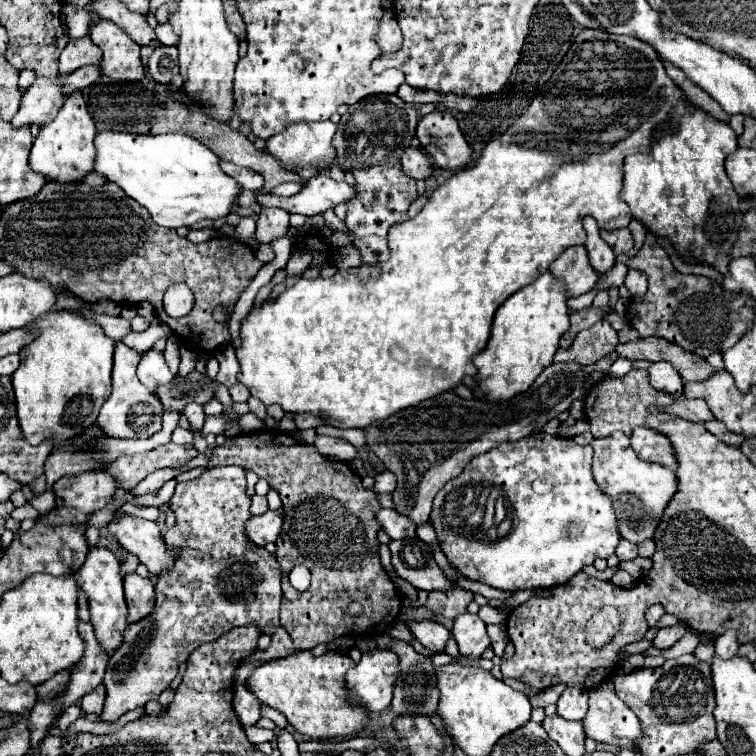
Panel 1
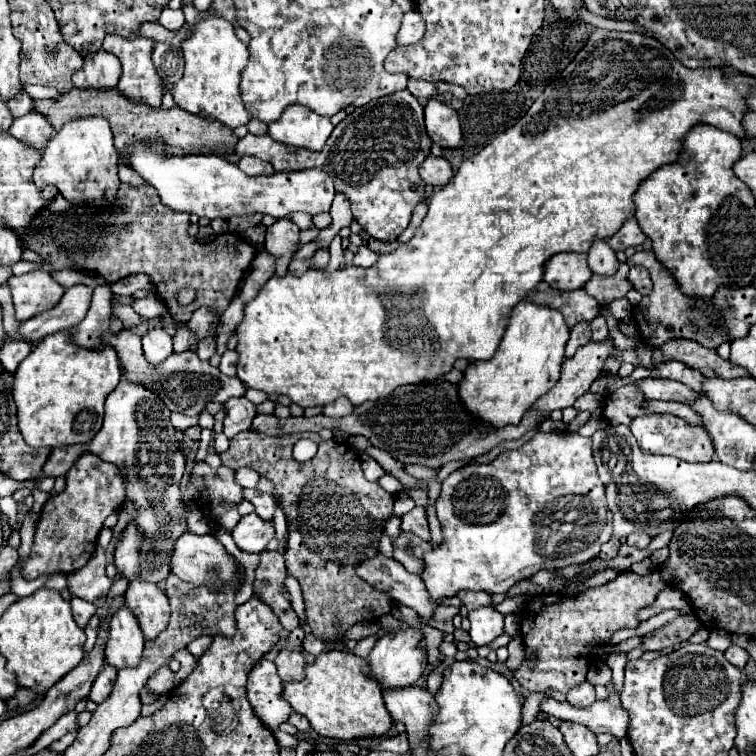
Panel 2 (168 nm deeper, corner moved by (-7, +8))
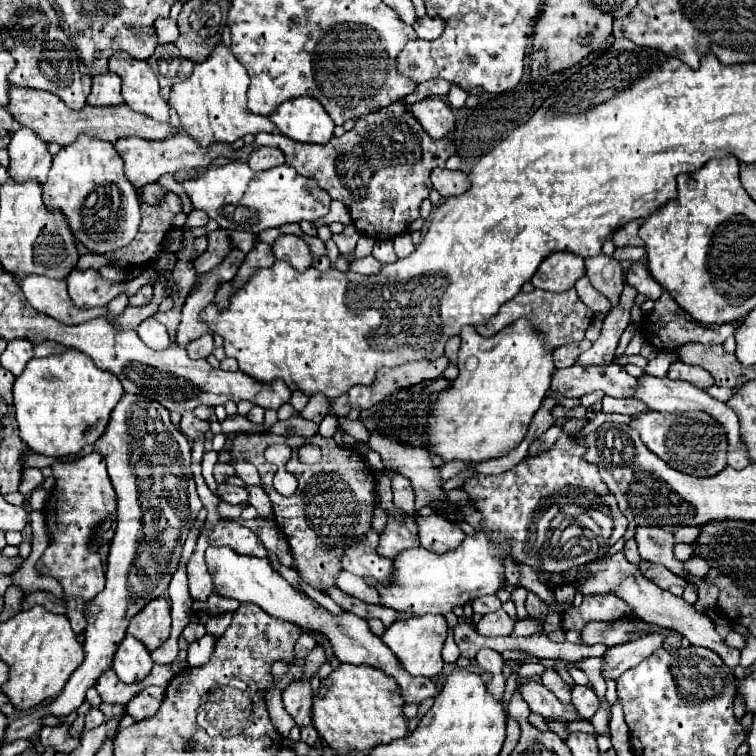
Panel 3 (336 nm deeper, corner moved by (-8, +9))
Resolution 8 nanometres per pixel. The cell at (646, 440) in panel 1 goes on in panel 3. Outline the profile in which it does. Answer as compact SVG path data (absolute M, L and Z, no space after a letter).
M698 411L686 413L642 413L630 421L630 427L636 429L644 445L662 457L670 467L690 473L690 475L716 475L726 467L726 433L710 415Z

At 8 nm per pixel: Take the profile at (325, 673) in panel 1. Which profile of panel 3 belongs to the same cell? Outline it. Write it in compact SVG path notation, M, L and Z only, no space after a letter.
M340 663L326 677L324 691L312 699L312 725L338 755L348 755L350 751L366 751L396 737L406 737L408 721L402 715L402 707L394 679L370 665Z

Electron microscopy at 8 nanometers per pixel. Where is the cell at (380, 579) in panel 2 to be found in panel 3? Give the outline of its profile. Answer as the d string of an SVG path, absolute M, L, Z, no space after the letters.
M370 529L370 535L366 535L366 543L356 543L346 551L342 557L342 567L358 577L374 579L380 585L388 585L394 577L394 563L388 557L378 555L378 533Z

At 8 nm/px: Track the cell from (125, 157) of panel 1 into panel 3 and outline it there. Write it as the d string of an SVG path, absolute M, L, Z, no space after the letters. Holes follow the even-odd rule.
M230 161L226 165L208 165L208 167L198 167L196 175L180 181L180 185L184 187L194 209L202 209L210 219L218 221L218 225L222 229L244 229L244 231L252 231L252 233L260 233L268 227L280 227L280 225L292 223L292 221L300 223L302 219L316 221L328 213L330 201L332 201L330 195L322 187L318 187L314 179L302 177L298 171L294 171L294 167L288 167L288 165L278 165L278 167L266 169L266 171L254 171L248 167L248 163L242 163L242 161ZM238 207L244 207L248 211L250 217L246 221L234 219L234 211Z

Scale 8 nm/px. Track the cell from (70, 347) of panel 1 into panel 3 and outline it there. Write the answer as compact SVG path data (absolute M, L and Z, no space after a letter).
M66 349L58 355L30 359L24 373L14 381L14 407L20 437L40 455L76 455L102 435L122 393L120 379L98 369L82 351Z

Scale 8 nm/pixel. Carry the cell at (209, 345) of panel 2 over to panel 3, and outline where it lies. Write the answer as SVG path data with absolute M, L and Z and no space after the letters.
M204 335L202 339L194 339L188 343L186 351L190 355L190 359L204 359L212 353L212 335Z

